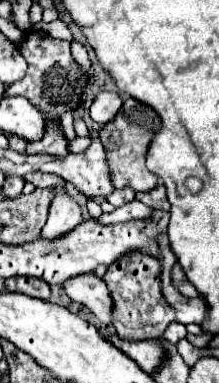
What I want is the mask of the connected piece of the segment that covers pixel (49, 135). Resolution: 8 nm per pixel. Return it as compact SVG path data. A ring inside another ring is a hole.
M47 123L47 133L45 133L43 141L27 143L27 153L29 155L35 155L35 153L47 153L47 155L67 153L67 139L53 125Z

